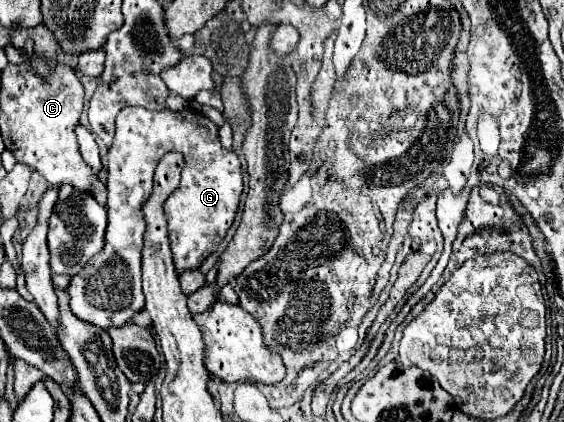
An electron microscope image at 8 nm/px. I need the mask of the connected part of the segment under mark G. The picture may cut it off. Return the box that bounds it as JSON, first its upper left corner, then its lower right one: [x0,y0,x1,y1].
[66,106,242,330]

